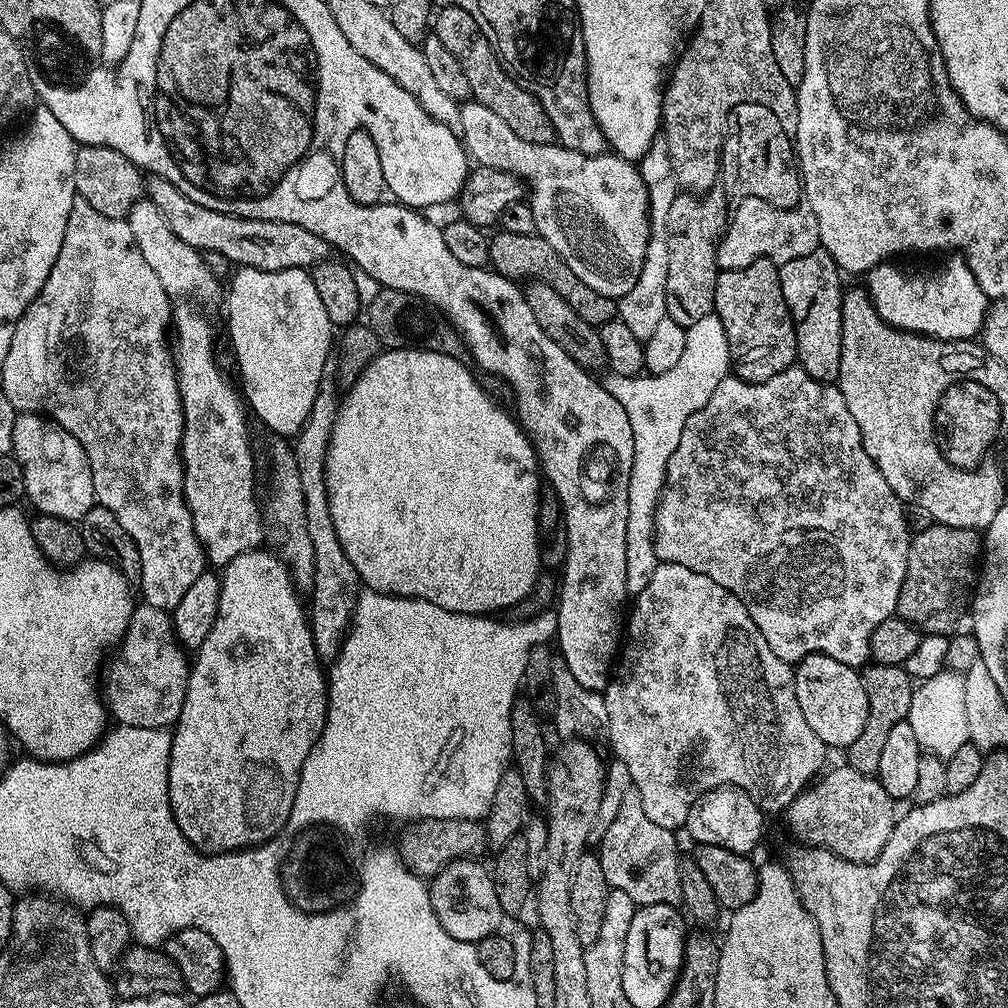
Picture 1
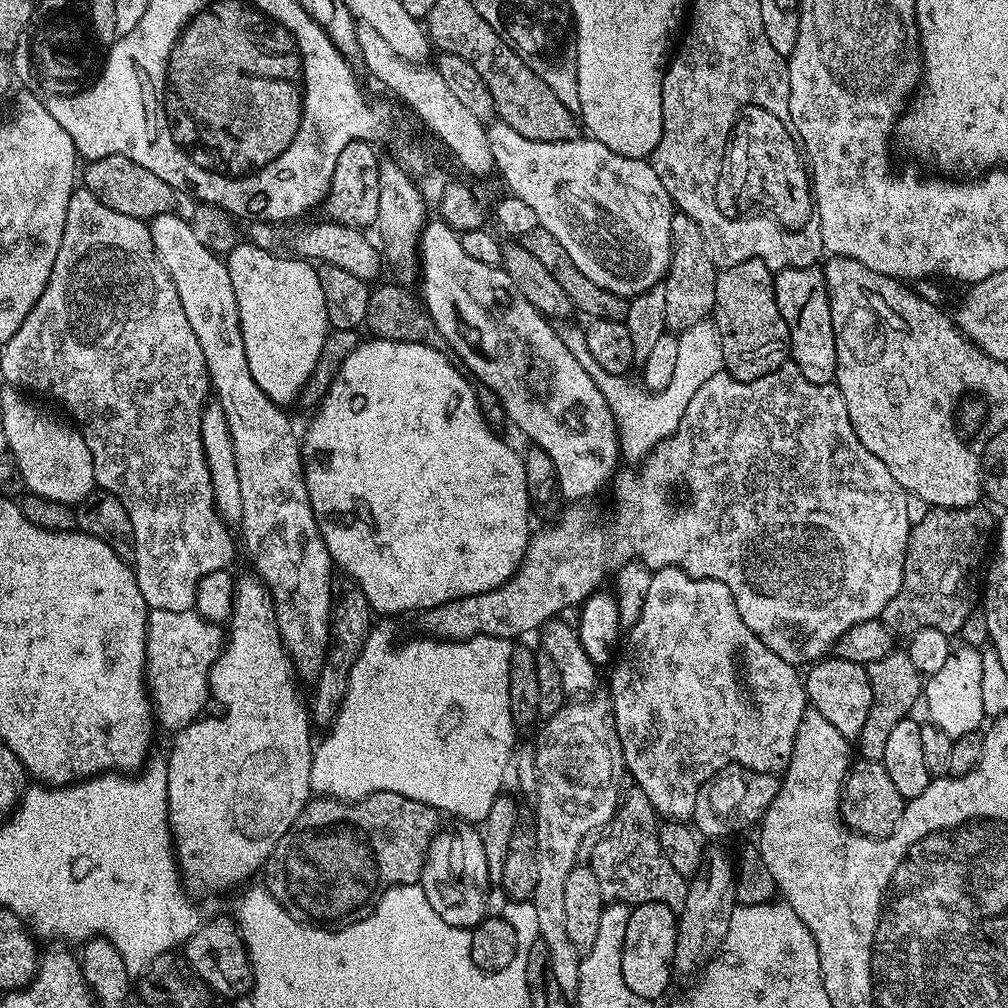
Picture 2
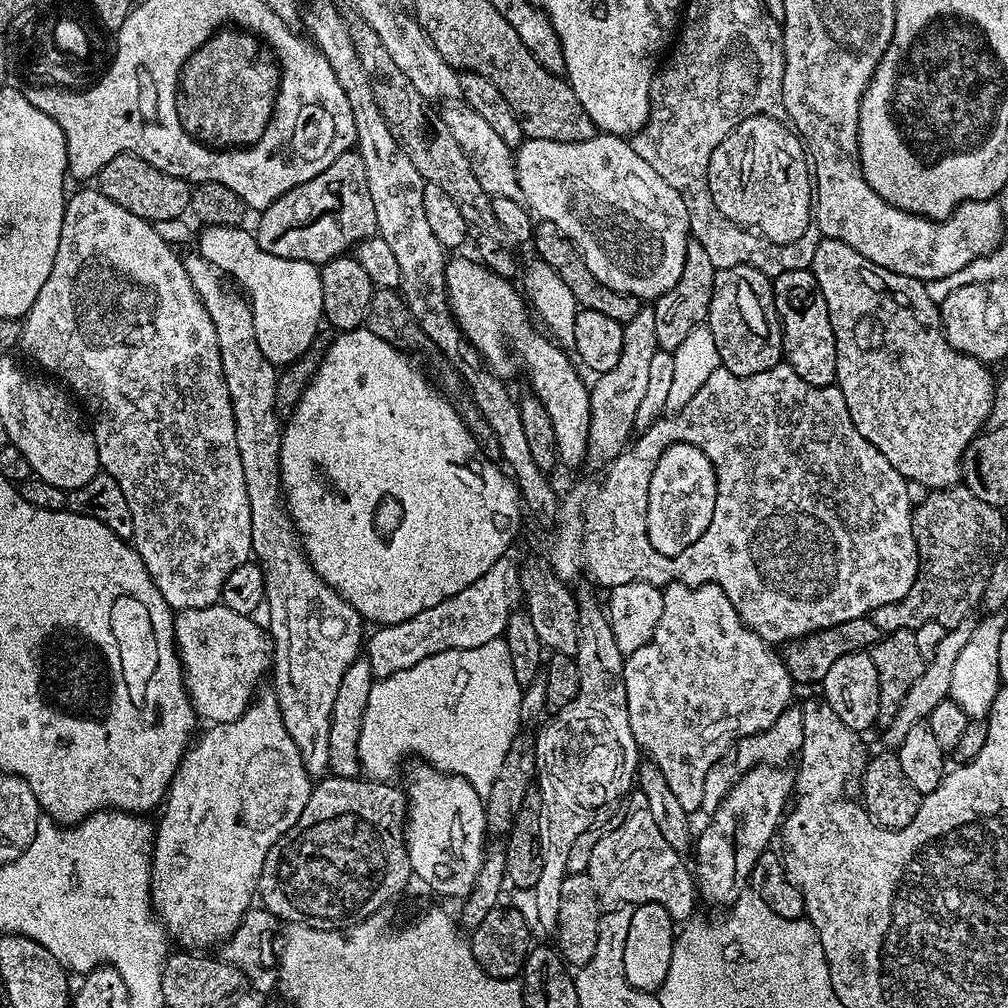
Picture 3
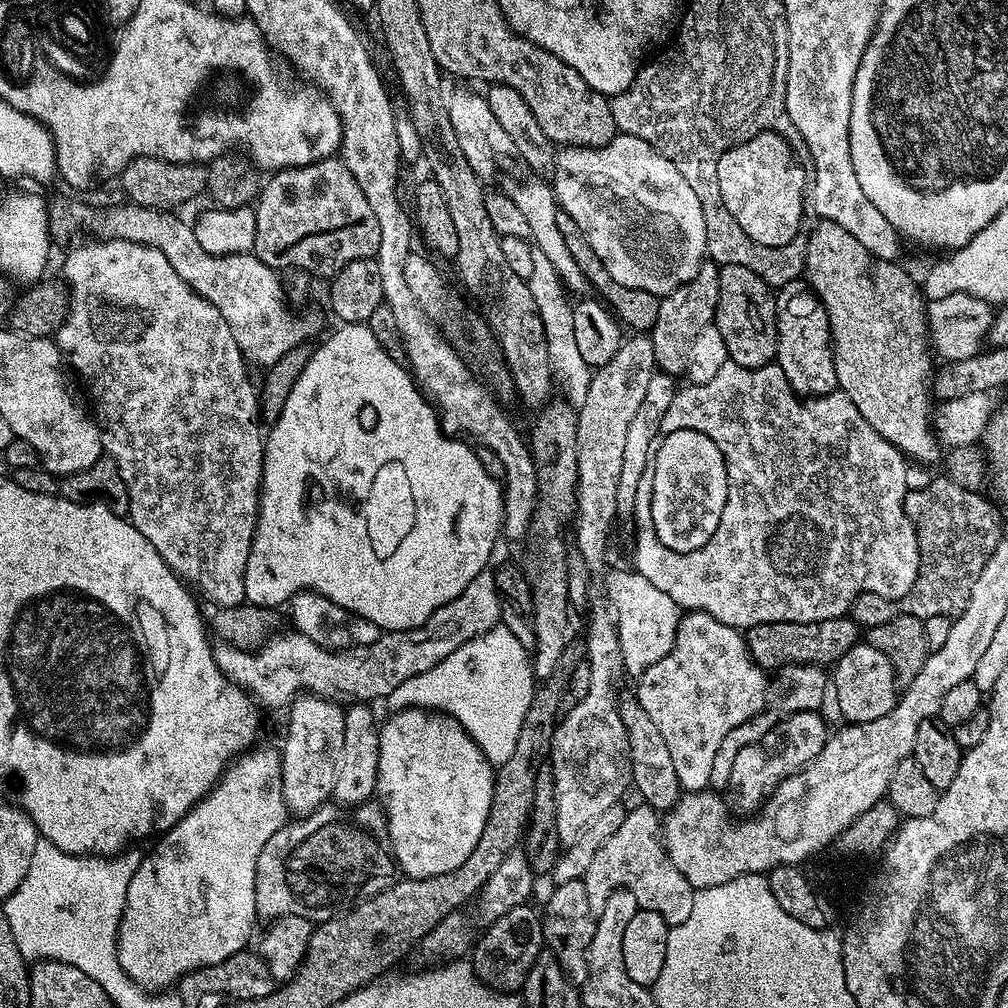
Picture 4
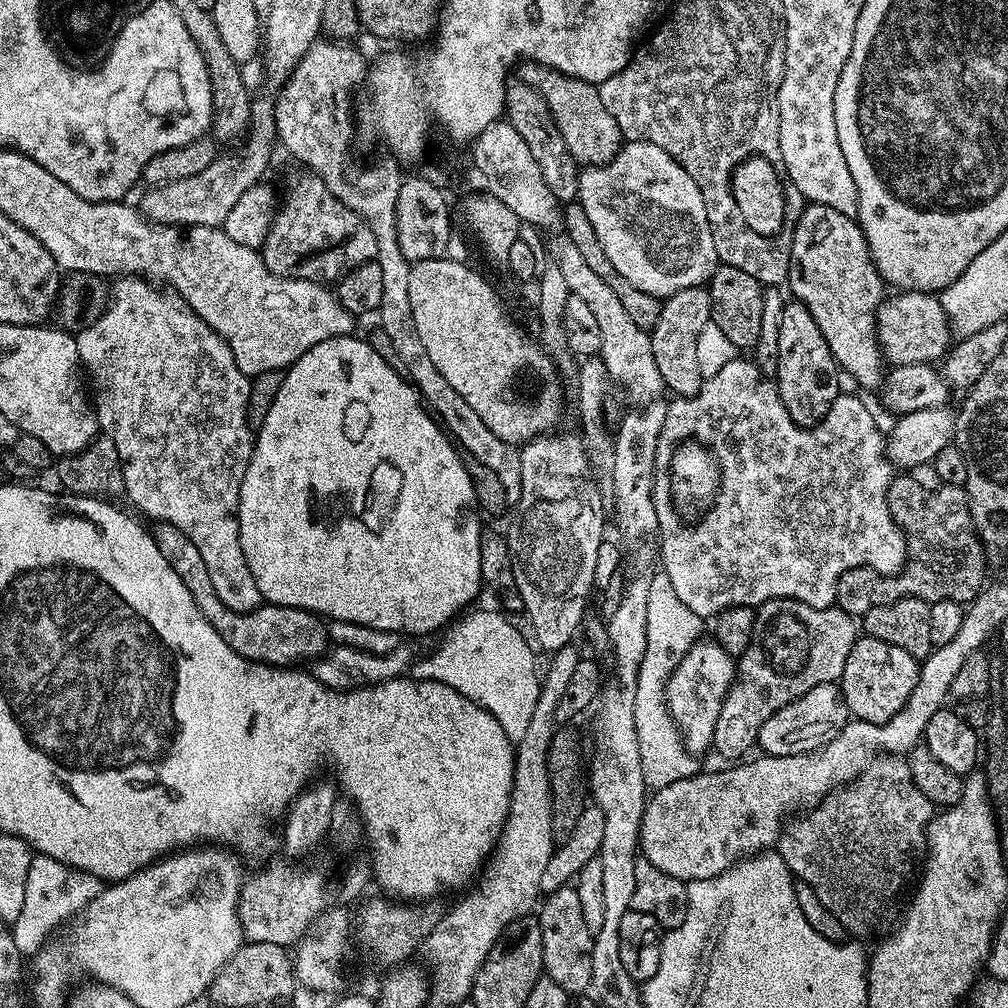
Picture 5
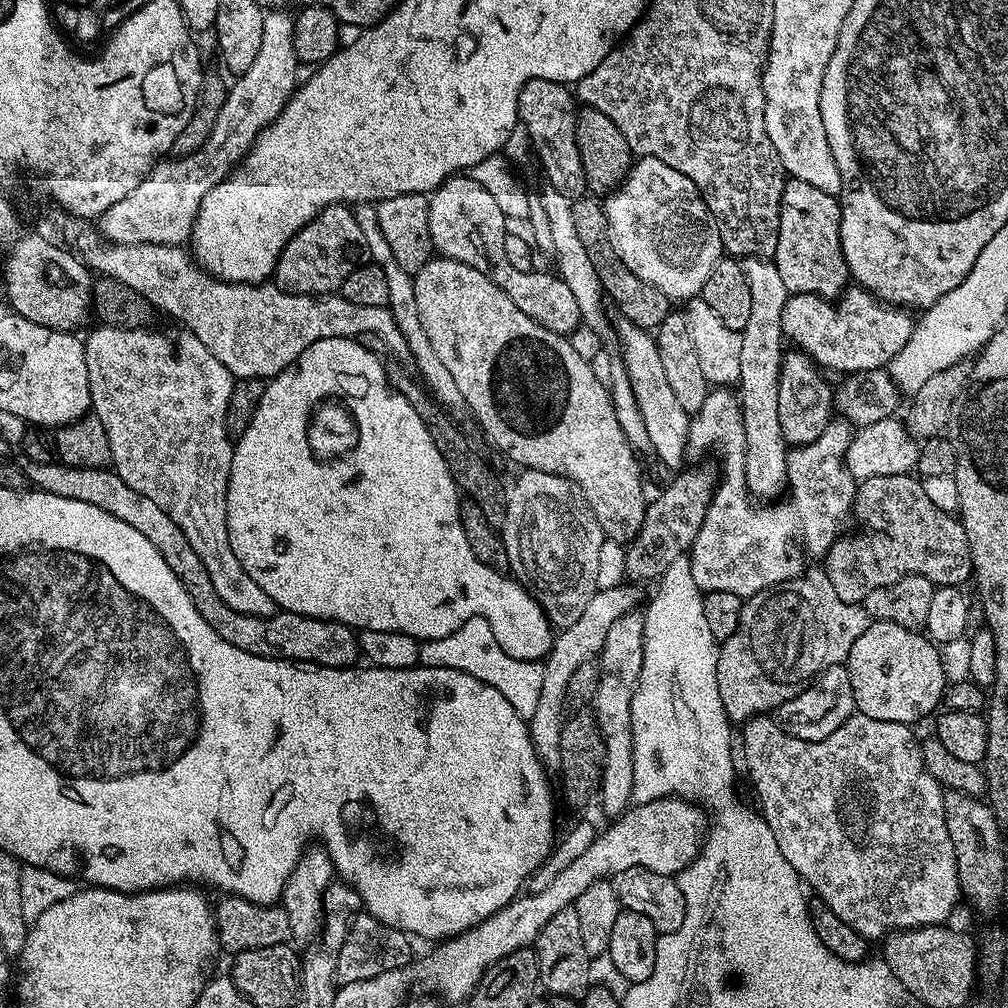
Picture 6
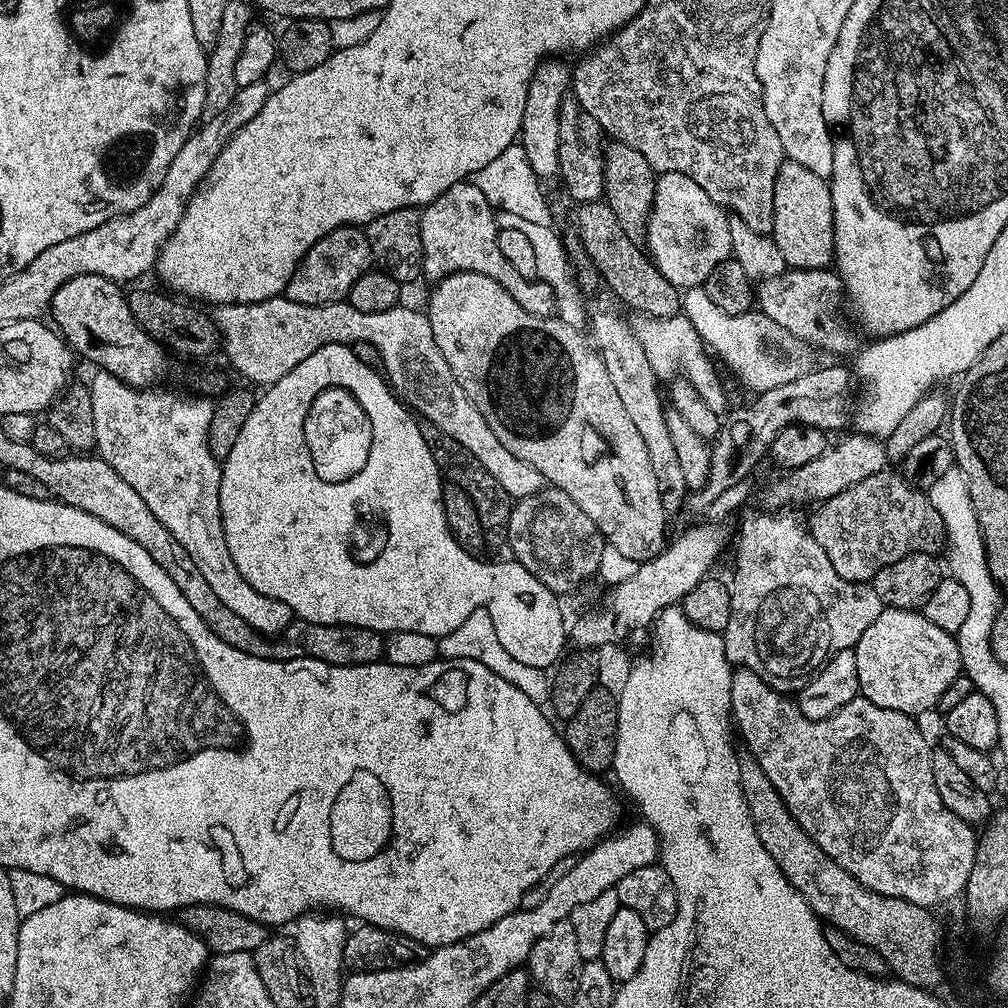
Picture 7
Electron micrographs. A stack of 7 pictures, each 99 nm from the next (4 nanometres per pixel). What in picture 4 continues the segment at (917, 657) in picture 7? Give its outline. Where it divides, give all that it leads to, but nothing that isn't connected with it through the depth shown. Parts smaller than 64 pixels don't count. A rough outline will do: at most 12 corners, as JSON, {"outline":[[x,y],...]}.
{"outline":[[866,642],[836,661],[830,688],[850,724],[894,710],[896,667]]}

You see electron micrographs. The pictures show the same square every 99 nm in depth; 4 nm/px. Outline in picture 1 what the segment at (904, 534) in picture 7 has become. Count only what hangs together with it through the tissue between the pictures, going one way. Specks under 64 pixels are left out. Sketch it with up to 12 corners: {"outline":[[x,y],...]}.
{"outline":[[935,522],[911,537],[897,613],[948,634],[978,580],[982,536]]}

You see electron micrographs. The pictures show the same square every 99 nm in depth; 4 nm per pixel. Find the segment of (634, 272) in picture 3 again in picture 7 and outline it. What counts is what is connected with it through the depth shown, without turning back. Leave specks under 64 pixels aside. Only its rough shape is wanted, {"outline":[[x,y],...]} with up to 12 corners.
{"outline":[[659,173],[646,251],[676,288],[732,255],[728,217],[694,178]]}

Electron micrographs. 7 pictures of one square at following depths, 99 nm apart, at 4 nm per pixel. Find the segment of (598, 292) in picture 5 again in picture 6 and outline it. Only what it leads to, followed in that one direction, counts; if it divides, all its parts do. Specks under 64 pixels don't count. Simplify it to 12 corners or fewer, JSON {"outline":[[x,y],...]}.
{"outline":[[614,324],[652,452],[679,469],[690,413],[670,391],[655,335]]}

